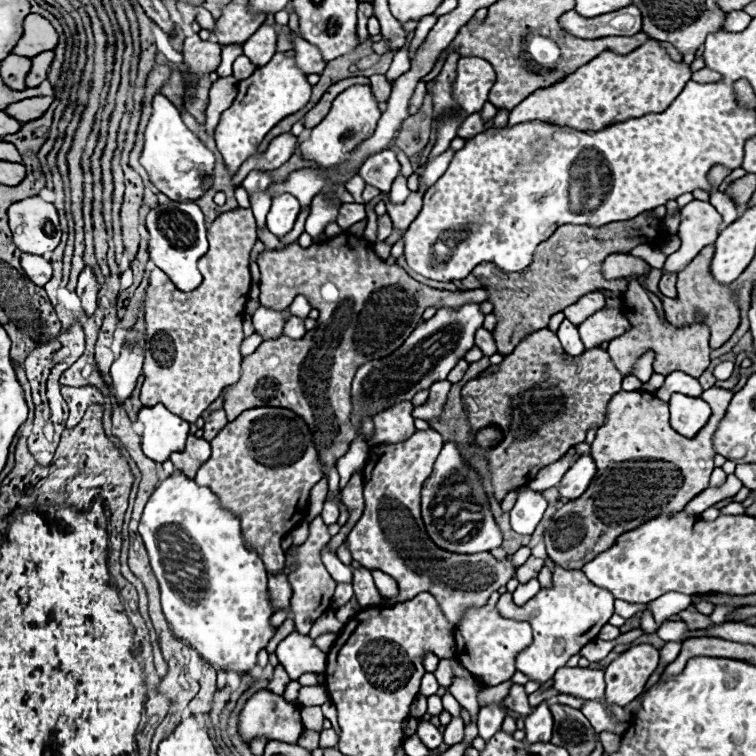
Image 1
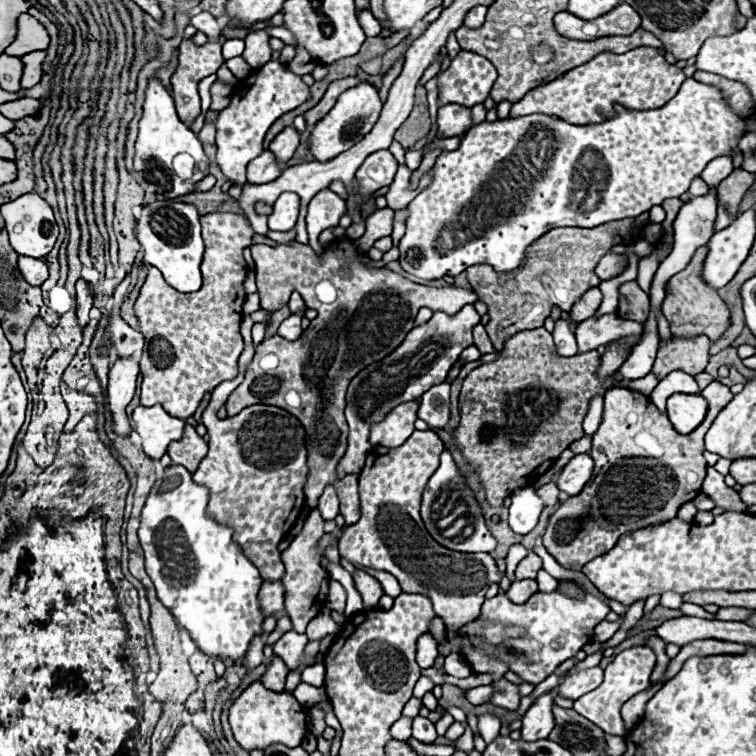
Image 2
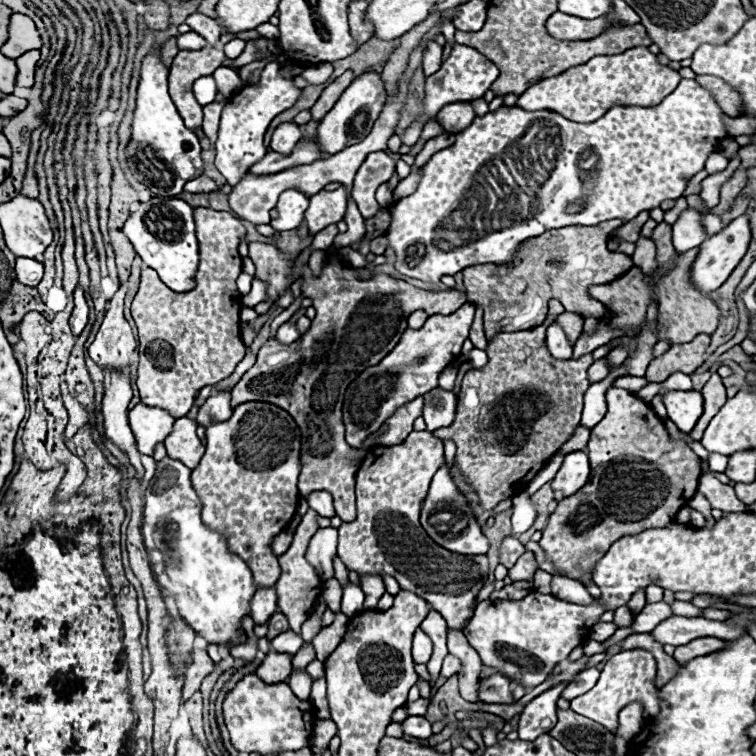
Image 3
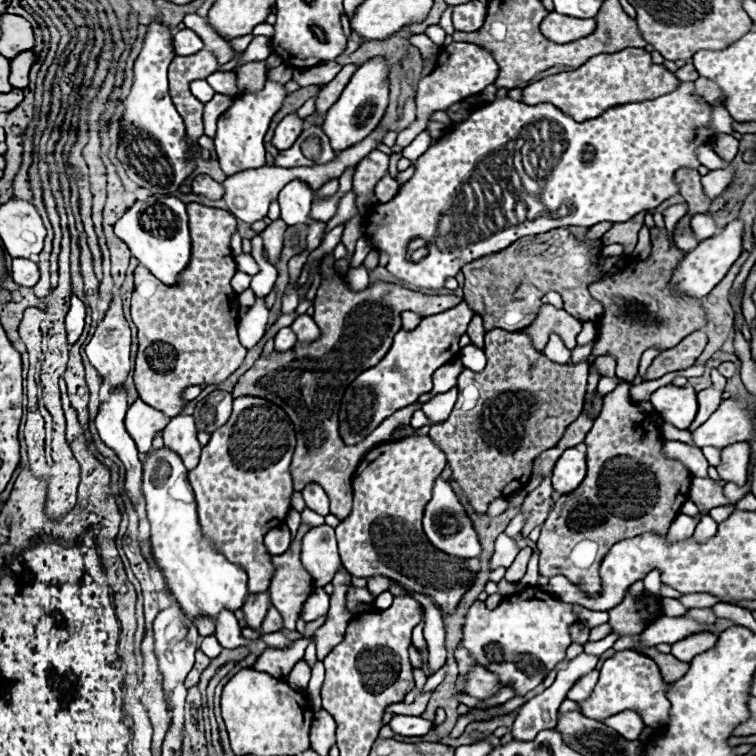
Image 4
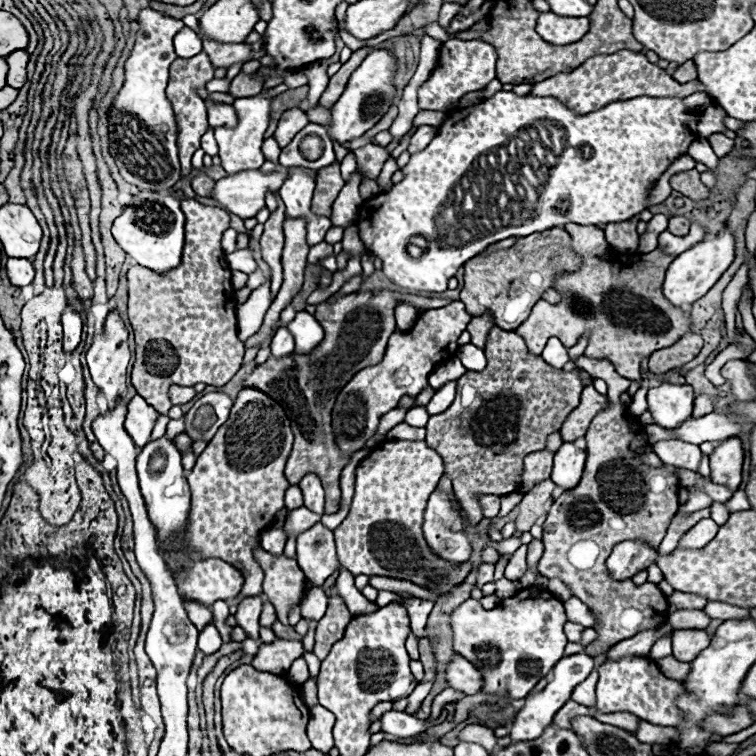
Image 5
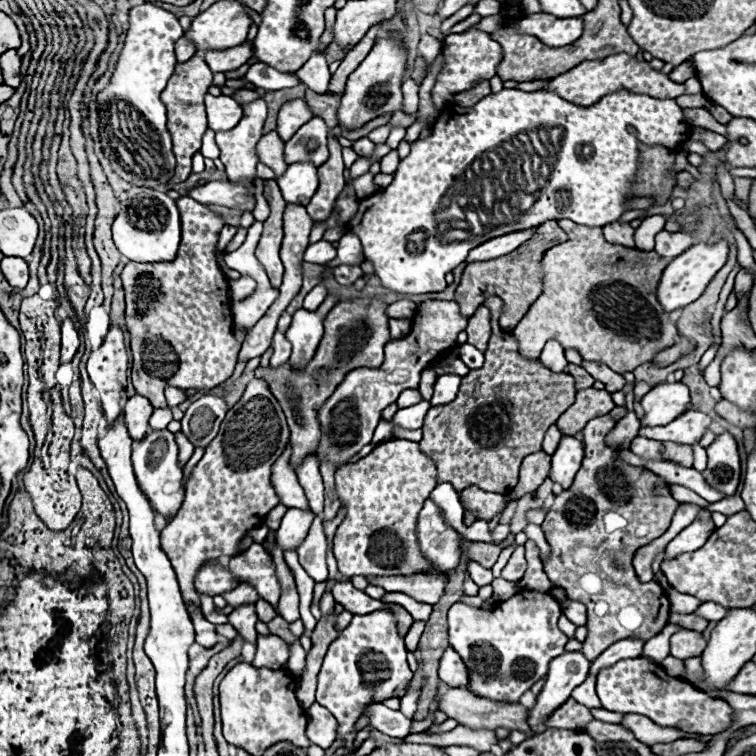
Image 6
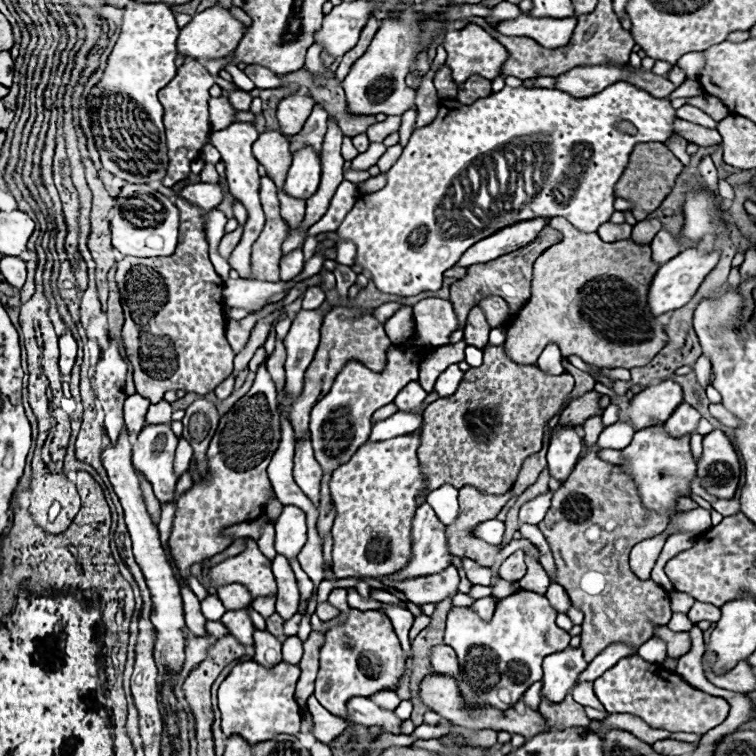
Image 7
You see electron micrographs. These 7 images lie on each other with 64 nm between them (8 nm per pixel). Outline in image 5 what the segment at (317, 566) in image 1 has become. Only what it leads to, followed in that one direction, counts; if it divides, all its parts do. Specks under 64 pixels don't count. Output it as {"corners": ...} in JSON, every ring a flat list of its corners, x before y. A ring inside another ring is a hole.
{"corners":[[256,550,256,560,264,570,264,596,274,604,278,620,288,626,288,614,292,606,300,604,304,598,304,572,298,568,296,558,272,556,268,552]]}

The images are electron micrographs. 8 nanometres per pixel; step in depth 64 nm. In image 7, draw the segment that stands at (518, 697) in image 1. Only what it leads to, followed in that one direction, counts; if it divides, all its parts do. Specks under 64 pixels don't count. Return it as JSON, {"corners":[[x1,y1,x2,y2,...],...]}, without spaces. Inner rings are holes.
{"corners":[[440,644,440,646,434,646,432,648,432,668,436,672,442,672,446,676,452,676,452,678,458,678,458,660,454,656,454,650,446,644]]}

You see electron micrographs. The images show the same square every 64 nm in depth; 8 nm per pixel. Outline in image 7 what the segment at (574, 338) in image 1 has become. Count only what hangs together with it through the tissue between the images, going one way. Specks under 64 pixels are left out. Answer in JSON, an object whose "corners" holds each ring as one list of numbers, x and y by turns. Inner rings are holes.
{"corners":[[548,344,548,346,544,348,544,352,540,354,540,358,538,358,536,364,538,364,546,374,558,376,558,374,566,372,564,366,562,366,562,354,560,354,560,348,558,348,556,344]]}

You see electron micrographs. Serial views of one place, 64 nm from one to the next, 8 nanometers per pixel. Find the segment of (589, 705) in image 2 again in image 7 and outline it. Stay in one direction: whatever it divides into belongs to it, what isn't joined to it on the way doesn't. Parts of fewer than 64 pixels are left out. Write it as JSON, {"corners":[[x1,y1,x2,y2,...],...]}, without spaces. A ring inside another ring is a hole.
{"corners":[[640,656,624,658,606,670,594,680,594,692,610,714,634,714,646,720,650,726,670,732,706,734,722,724,730,710,724,698,692,688,674,672,666,672,660,664,646,662]]}

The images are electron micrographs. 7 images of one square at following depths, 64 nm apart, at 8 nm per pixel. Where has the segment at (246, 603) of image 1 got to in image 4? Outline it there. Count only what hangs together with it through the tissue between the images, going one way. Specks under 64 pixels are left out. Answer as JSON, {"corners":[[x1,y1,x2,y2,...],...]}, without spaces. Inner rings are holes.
{"corners":[[168,448,146,454,144,494,152,554,182,612,190,620,210,616,216,622,224,608,230,612,242,610,244,600,248,598,248,574,238,564,226,560,216,550,214,542,200,532,196,498,188,484,188,468,182,464,178,454]]}

